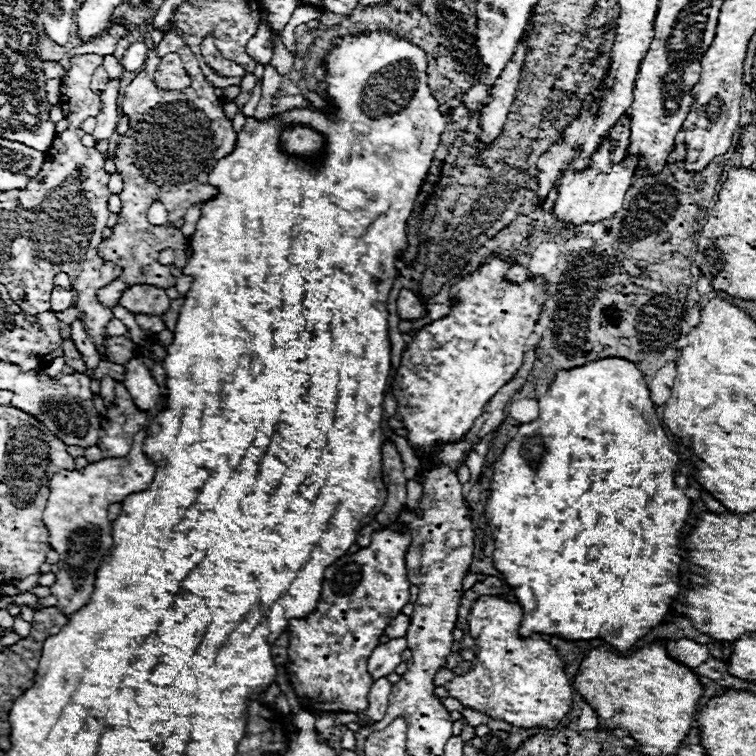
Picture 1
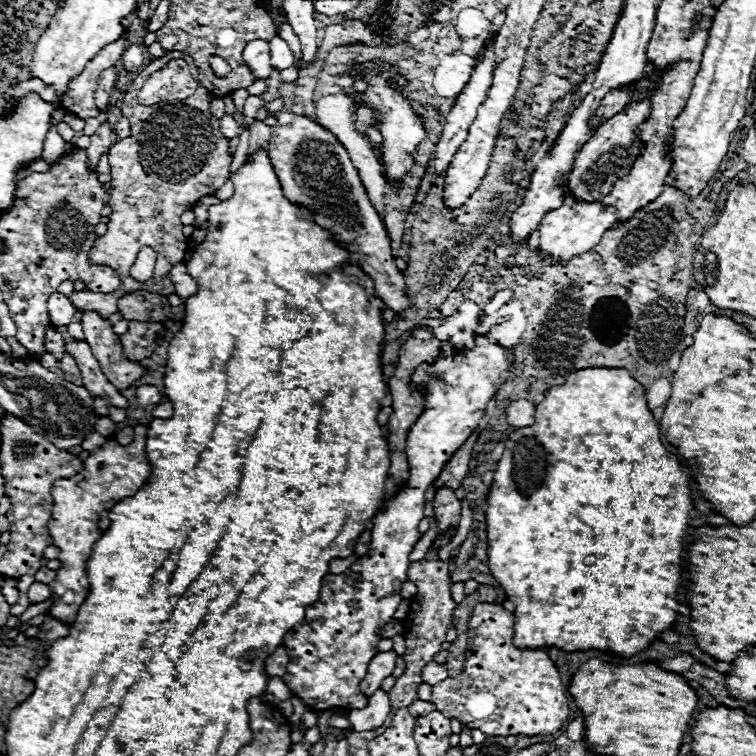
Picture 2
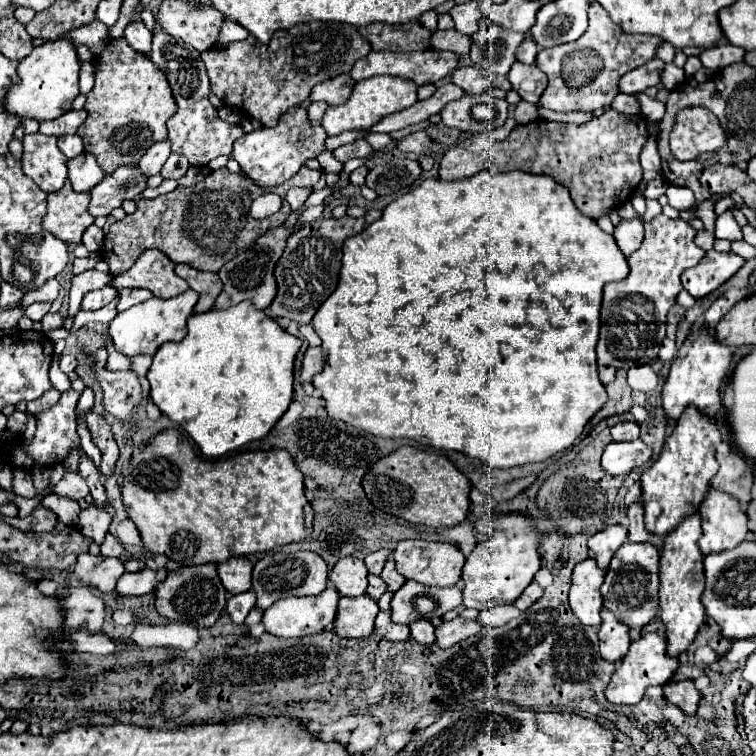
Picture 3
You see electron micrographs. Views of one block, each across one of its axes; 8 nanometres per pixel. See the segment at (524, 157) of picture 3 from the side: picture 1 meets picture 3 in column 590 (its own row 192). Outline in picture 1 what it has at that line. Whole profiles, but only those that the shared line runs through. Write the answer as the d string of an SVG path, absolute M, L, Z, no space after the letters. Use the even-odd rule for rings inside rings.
M166 32L162 42L150 50L148 54L148 62L146 62L146 68L130 82L130 86L126 88L124 92L124 100L120 104L122 112L130 118L130 130L120 136L116 148L114 148L114 164L116 164L116 170L118 174L122 176L122 182L124 188L120 192L120 200L122 200L122 210L118 212L118 224L112 228L112 236L102 240L100 246L98 246L98 256L104 258L104 260L110 260L118 266L124 268L122 272L122 282L126 284L120 284L120 278L112 284L112 286L104 286L102 290L98 290L98 300L102 302L102 306L106 308L114 308L122 296L122 292L128 288L128 286L134 286L134 284L152 284L156 288L172 288L174 286L174 276L170 274L170 266L162 266L156 258L158 258L158 252L166 250L166 248L172 248L174 254L176 254L176 260L174 260L174 266L176 268L184 268L186 266L186 246L188 246L188 238L176 228L172 226L178 218L182 218L186 214L186 210L200 202L200 200L206 200L206 198L212 198L218 194L218 188L208 184L208 174L214 170L216 162L226 158L228 154L232 154L234 146L236 146L236 132L232 130L232 124L226 120L224 116L224 110L222 110L222 102L216 98L214 94L214 88L206 84L202 72L198 70L196 66L196 60L194 60L194 54L192 50L182 42L182 38L178 38L178 34L174 32ZM166 52L178 52L180 56L184 56L184 62L186 64L192 64L188 72L196 72L192 74L192 86L182 90L182 92L162 92L154 86L154 66L160 62L160 58L166 54ZM152 200L162 200L166 204L166 210L170 212L170 226L154 226L146 220L146 210L148 206L152 204Z

